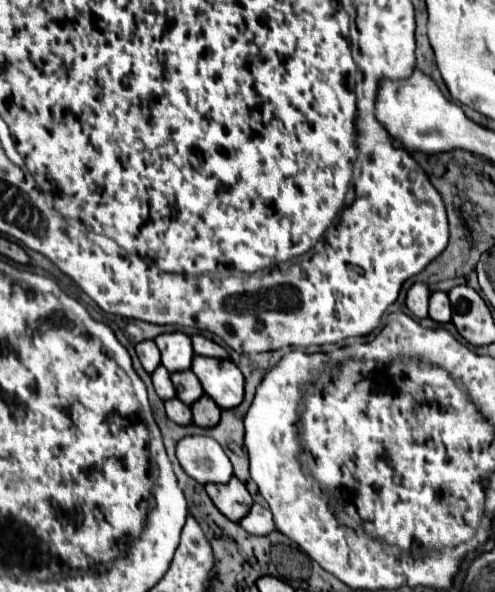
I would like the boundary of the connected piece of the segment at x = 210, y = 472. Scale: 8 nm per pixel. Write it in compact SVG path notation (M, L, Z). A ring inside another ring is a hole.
M183 437L177 443L177 459L181 469L201 485L225 485L233 477L229 457L223 453L221 445L211 437Z

